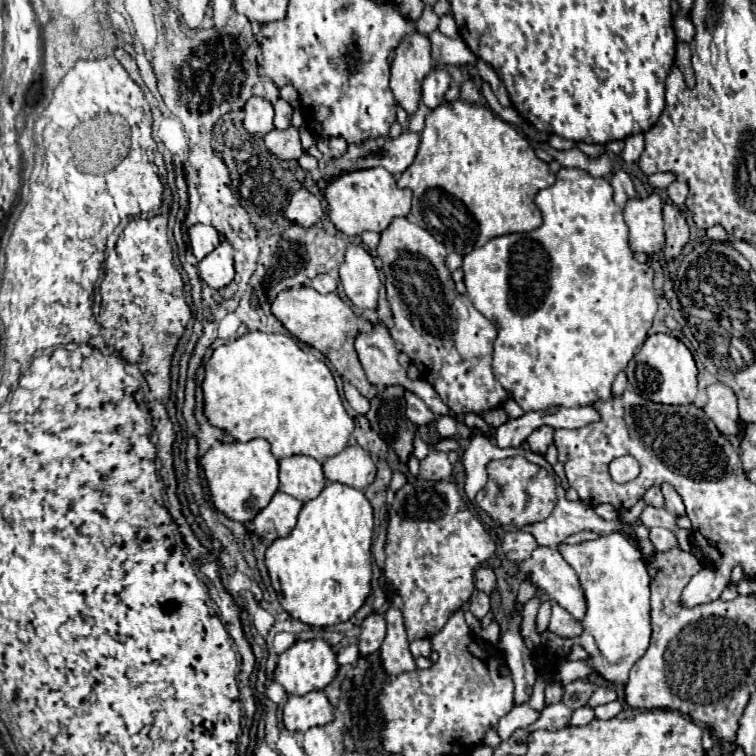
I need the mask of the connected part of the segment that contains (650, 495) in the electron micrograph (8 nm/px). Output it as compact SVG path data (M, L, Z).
M648 488L646 492L644 492L644 496L642 496L642 500L648 504L648 506L656 506L656 508L660 508L660 506L664 506L664 498L662 498L662 492L660 492L660 488Z

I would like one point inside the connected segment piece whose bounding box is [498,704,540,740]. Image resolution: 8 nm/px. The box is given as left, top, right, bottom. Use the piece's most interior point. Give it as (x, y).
(520, 716)

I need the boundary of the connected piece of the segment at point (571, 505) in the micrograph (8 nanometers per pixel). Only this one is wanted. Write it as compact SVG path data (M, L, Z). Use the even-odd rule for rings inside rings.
M557 479L557 500L554 512L544 520L544 522L536 522L532 526L526 526L524 530L530 532L536 542L540 546L548 546L548 548L556 548L558 544L562 544L568 536L572 536L572 532L580 532L584 528L584 524L592 530L596 528L598 534L608 534L610 530L600 530L606 524L600 522L602 518L598 518L594 514L594 510L586 504L578 501L568 501L565 497L565 490L562 488L559 480Z

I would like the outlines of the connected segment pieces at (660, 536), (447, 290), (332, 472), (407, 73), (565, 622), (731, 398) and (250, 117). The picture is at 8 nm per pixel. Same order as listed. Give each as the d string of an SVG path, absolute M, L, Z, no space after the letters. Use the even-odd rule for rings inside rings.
M650 528L650 534L648 534L650 542L654 544L656 550L668 550L672 546L676 546L676 538L670 530L664 530L664 528Z
M394 218L380 234L376 252L384 262L386 298L396 322L392 328L396 348L410 356L422 378L432 384L452 412L466 414L500 406L508 392L492 376L496 326L466 296L454 290L452 276L444 264L446 248L408 218Z
M346 446L340 454L324 462L324 476L330 482L340 482L356 490L364 490L372 484L376 476L376 466L372 464L366 450L360 446Z
M412 32L396 48L390 66L390 90L398 106L402 106L408 116L418 110L422 96L422 80L434 68L430 56L430 40L424 34Z
M552 602L552 616L550 616L550 630L562 638L574 638L582 634L580 622L576 622L562 606Z
M716 382L706 388L708 392L708 404L704 406L704 412L708 418L716 424L716 428L728 436L740 432L740 418L736 408L736 394L730 386Z
M252 96L246 104L244 104L244 128L250 134L268 134L270 130L274 130L274 108L266 98L258 98Z

